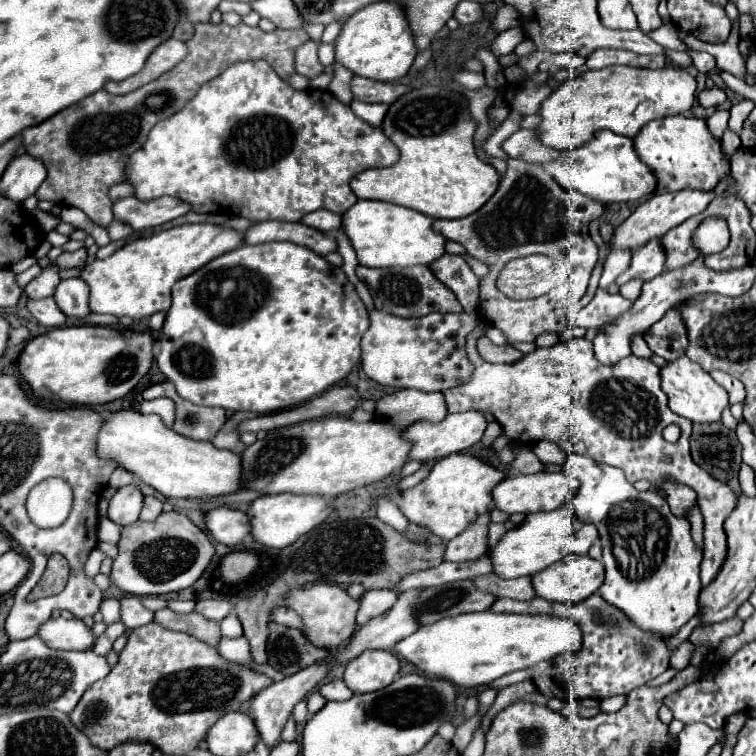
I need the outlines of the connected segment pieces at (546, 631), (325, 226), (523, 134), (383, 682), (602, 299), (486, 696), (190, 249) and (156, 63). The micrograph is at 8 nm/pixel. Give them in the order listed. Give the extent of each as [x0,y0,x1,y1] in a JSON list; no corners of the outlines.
[[396,610,582,688],[300,210,340,232],[502,128,562,164],[344,650,400,694],[572,290,632,328],[478,688,498,716],[80,224,244,320],[104,38,188,94]]

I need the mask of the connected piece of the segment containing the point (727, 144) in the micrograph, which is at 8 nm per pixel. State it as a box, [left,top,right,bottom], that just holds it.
[722,128,740,156]

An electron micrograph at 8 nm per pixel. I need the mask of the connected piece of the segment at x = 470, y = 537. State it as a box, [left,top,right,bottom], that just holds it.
[444,514,490,562]

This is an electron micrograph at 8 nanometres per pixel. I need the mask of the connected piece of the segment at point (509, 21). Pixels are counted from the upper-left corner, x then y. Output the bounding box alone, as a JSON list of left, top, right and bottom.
[492,6,520,32]

